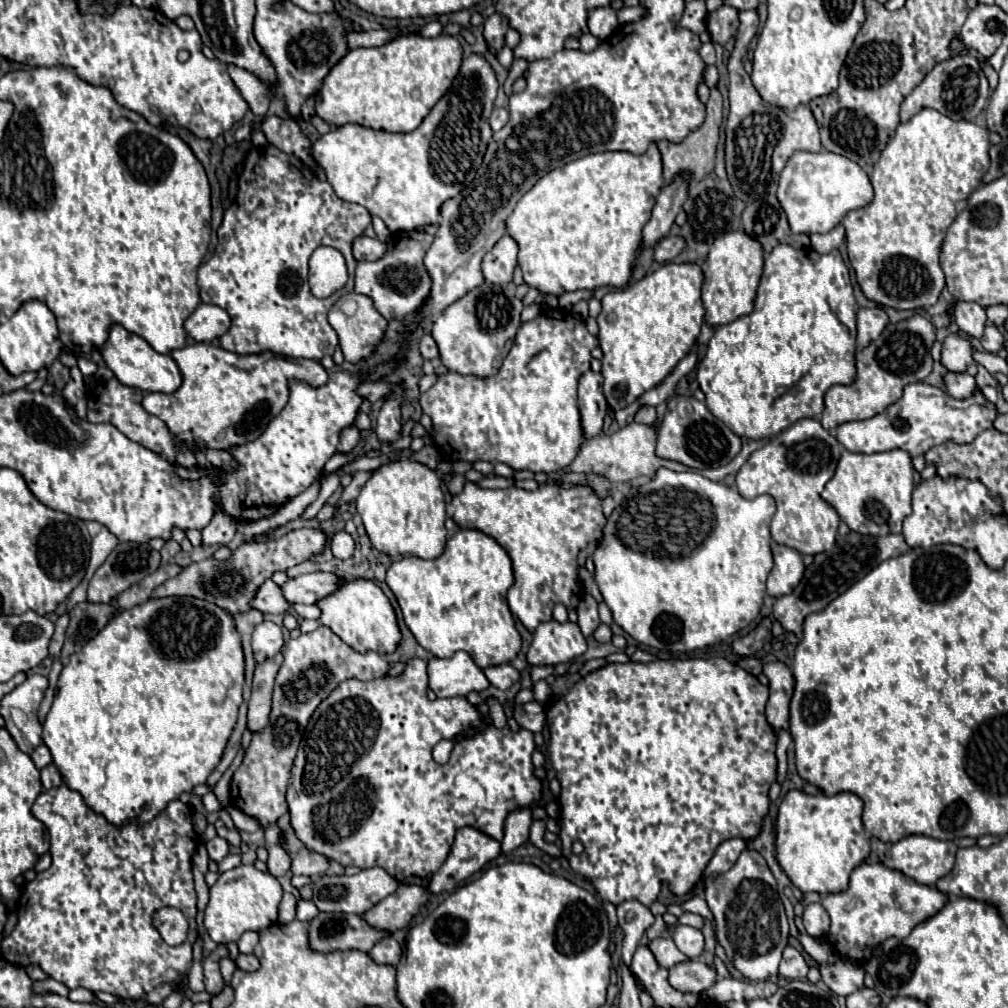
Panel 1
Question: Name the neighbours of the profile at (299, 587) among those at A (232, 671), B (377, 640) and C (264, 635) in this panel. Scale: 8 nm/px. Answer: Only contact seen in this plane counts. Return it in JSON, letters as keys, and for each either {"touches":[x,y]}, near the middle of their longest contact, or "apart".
{"A":"apart","B":{"touches":[331,593]},"C":"apart"}

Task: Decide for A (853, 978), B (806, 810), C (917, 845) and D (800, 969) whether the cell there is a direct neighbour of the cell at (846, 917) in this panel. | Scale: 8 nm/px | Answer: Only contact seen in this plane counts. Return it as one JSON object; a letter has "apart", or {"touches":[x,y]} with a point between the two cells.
{"A":{"touches":[852,961]},"B":{"touches":[848,881]},"C":{"touches":[906,875]},"D":"apart"}

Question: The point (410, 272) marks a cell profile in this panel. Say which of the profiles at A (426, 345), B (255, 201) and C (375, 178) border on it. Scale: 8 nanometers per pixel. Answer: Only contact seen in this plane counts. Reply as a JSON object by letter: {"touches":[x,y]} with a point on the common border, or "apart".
{"A":"apart","B":{"touches":[353,275]},"C":{"touches":[403,230]}}

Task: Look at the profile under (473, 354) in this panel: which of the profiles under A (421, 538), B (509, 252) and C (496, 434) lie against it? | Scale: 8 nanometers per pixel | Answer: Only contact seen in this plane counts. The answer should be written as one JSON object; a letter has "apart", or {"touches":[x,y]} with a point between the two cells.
{"A":"apart","B":{"touches":[496,283]},"C":{"touches":[499,363]}}

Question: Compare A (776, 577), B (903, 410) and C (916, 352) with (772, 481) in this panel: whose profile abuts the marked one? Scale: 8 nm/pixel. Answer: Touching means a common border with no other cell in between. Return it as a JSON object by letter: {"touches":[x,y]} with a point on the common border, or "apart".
{"A":{"touches":[788,546]},"B":{"touches":[838,440]},"C":{"touches":[824,427]}}

